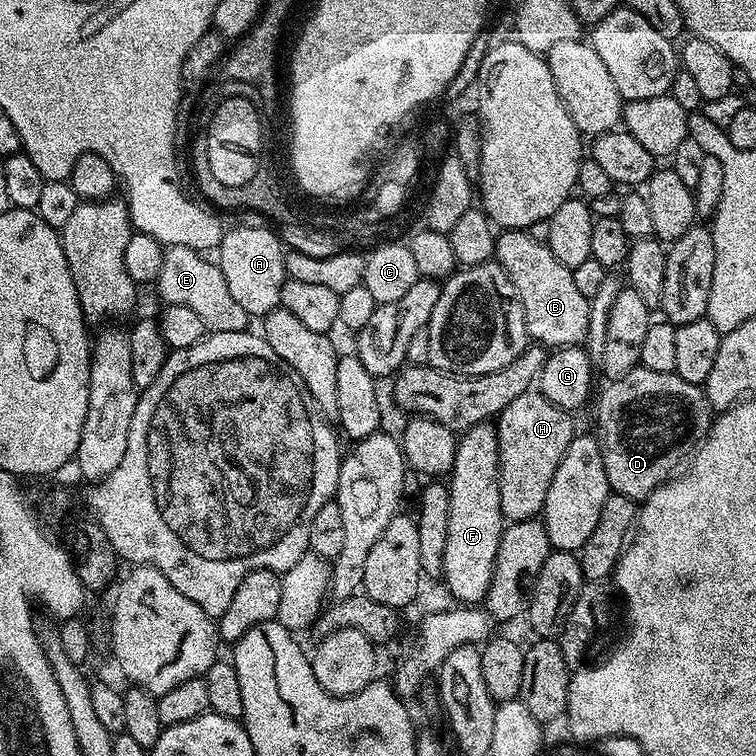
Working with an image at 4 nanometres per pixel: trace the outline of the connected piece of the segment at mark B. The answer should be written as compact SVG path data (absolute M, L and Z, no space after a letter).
M504 230L495 237L494 260L502 266L520 299L529 341L548 350L583 345L590 326L589 299L577 291L573 269L558 262L547 244L531 238L527 230Z

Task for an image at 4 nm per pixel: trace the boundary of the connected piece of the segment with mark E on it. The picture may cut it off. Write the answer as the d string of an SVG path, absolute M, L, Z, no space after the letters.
M173 244L165 247L162 258L162 270L154 282L154 288L160 291L165 305L186 306L202 318L205 329L213 332L242 332L249 327L250 317L237 300L230 295L226 287L226 278L222 278L219 263L208 261L207 255L201 254L194 248Z

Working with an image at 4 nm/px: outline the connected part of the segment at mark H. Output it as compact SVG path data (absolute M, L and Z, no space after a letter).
M536 390L514 398L500 412L494 427L500 447L501 510L505 521L530 520L543 513L554 470L558 470L558 462L562 462L562 454L566 454L574 435L571 418Z

